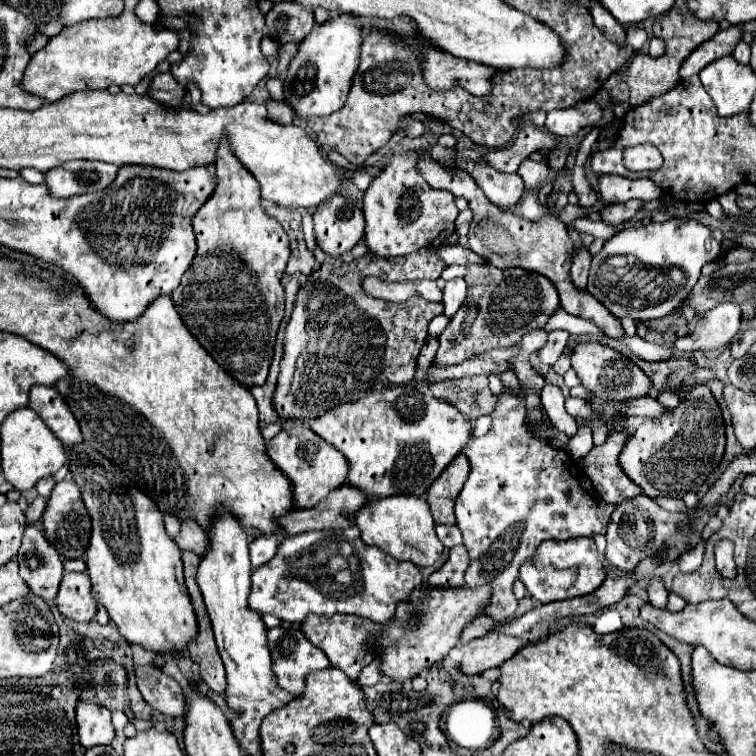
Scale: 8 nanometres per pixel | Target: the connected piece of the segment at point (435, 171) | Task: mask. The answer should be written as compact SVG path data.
M422 152L422 154L424 154L424 158L420 158L420 174L424 174L424 180L436 190L448 190L448 192L458 194L468 200L468 208L472 210L472 226L468 232L468 238L470 238L468 248L470 250L474 250L476 254L486 258L496 268L518 268L520 266L524 270L544 274L556 286L558 296L560 296L560 306L568 314L592 320L610 338L618 338L620 334L624 334L616 316L608 314L608 310L604 310L604 306L600 306L600 302L596 302L596 298L592 298L592 294L588 294L586 290L580 292L574 288L574 284L568 276L574 246L568 236L568 228L560 218L544 216L538 222L530 222L530 220L524 220L504 208L498 208L492 202L488 202L486 194L480 190L480 186L476 186L474 178L470 174L466 174L464 170L460 170L456 166L454 168L440 166L430 156L430 152Z

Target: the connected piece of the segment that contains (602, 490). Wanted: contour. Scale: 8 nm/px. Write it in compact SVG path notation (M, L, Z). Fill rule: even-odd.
M624 430L612 432L602 446L592 448L588 456L582 458L584 474L596 486L600 498L616 506L628 498L636 498L642 494L640 486L636 486L618 466L618 454L622 452L626 440L628 436Z

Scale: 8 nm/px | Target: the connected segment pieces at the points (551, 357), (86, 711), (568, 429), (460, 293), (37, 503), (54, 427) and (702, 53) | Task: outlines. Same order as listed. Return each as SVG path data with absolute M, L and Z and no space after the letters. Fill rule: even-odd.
M554 330L554 332L548 332L548 342L546 346L540 350L540 360L548 366L554 366L554 362L560 358L564 346L566 346L566 340L568 340L568 332L566 330Z
M78 702L76 724L78 724L78 738L84 748L90 748L96 744L108 746L114 740L110 712L104 706L98 706L92 702Z
M546 382L544 390L542 390L542 406L544 406L550 422L552 422L560 432L564 432L564 434L568 434L568 436L574 436L574 434L576 434L578 424L576 424L576 420L566 412L566 408L564 408L564 396L562 396L562 392L560 392L558 386Z
M454 278L454 280L448 280L446 286L444 286L444 314L448 314L448 318L452 318L460 304L464 302L466 298L466 282L464 278Z
M36 496L30 504L28 504L28 508L26 508L26 522L28 524L34 524L34 522L38 522L40 518L42 518L42 514L44 514L44 508L46 508L46 498L42 498L42 496Z
M32 386L28 406L46 422L62 444L76 446L82 442L82 432L74 414L68 410L68 404L60 398L54 386Z
M730 26L726 30L720 30L714 38L710 38L708 42L700 44L690 56L688 60L684 60L682 68L680 68L680 78L690 78L692 74L698 74L704 66L708 66L710 62L722 58L722 56L730 56L734 46L742 40L742 28L740 26Z

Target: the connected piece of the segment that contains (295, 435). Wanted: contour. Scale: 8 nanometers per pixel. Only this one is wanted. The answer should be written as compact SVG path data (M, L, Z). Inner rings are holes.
M290 420L282 422L282 432L266 444L266 452L270 460L276 464L276 468L282 470L292 484L294 510L304 510L314 506L316 502L324 500L334 488L346 482L346 474L348 474L346 458L338 450L334 450L334 446L320 440L306 424L290 422Z

